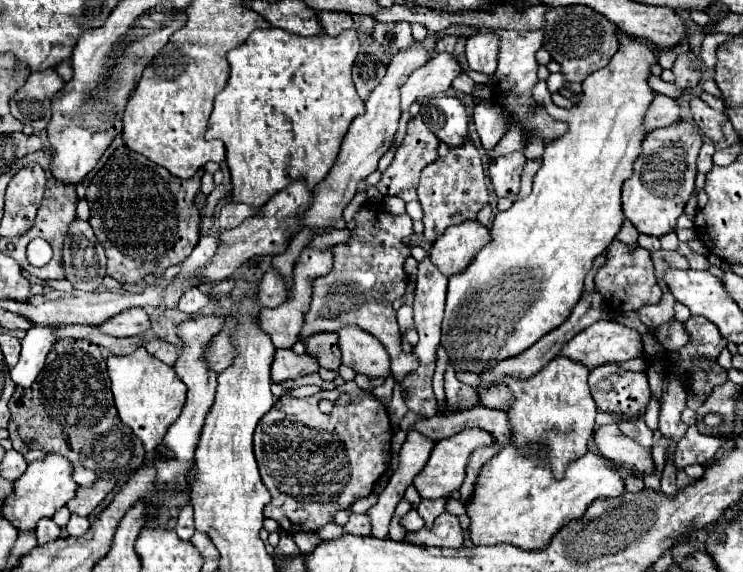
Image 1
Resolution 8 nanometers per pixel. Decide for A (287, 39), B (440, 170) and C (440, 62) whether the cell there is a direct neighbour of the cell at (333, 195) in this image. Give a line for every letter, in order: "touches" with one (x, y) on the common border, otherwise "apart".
A: touches (340, 144)
B: apart
C: touches (407, 80)

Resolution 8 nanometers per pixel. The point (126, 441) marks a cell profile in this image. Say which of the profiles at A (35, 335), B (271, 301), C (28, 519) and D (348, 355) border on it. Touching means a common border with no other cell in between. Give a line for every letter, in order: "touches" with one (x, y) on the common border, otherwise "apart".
A: touches (41, 370)
B: apart
C: touches (61, 455)
D: apart

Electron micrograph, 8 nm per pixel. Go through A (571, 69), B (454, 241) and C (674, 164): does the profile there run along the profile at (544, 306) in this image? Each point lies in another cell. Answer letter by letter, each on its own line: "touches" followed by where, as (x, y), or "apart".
A: touches (604, 65)
B: touches (476, 255)
C: touches (630, 177)

